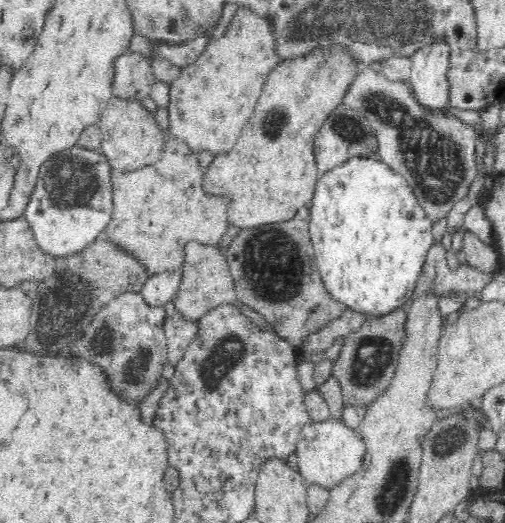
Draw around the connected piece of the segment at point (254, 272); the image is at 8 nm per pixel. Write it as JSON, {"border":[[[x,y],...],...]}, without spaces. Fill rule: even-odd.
{"border":[[[310,203],[300,206],[298,212],[292,219],[280,221],[280,223],[266,223],[260,227],[246,227],[228,243],[225,256],[229,265],[232,279],[235,283],[235,292],[238,301],[244,303],[244,307],[250,307],[252,311],[260,313],[266,323],[272,325],[272,331],[278,337],[283,338],[292,345],[302,346],[306,337],[314,332],[314,329],[321,327],[312,327],[310,317],[326,317],[328,321],[335,320],[345,309],[337,301],[333,301],[327,291],[322,287],[322,297],[308,297],[310,287],[314,287],[312,275],[318,277],[316,267],[312,265],[314,258],[314,249],[309,234],[310,223]]]}

